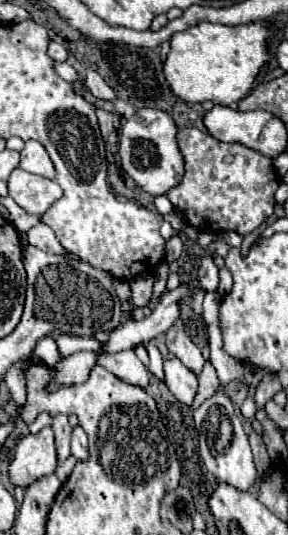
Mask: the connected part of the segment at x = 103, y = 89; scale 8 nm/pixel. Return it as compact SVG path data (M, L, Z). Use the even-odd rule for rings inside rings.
M88 69L86 71L86 87L90 89L90 93L98 99L108 99L108 101L114 101L116 95L114 91L106 85L106 81L94 71L94 69Z

